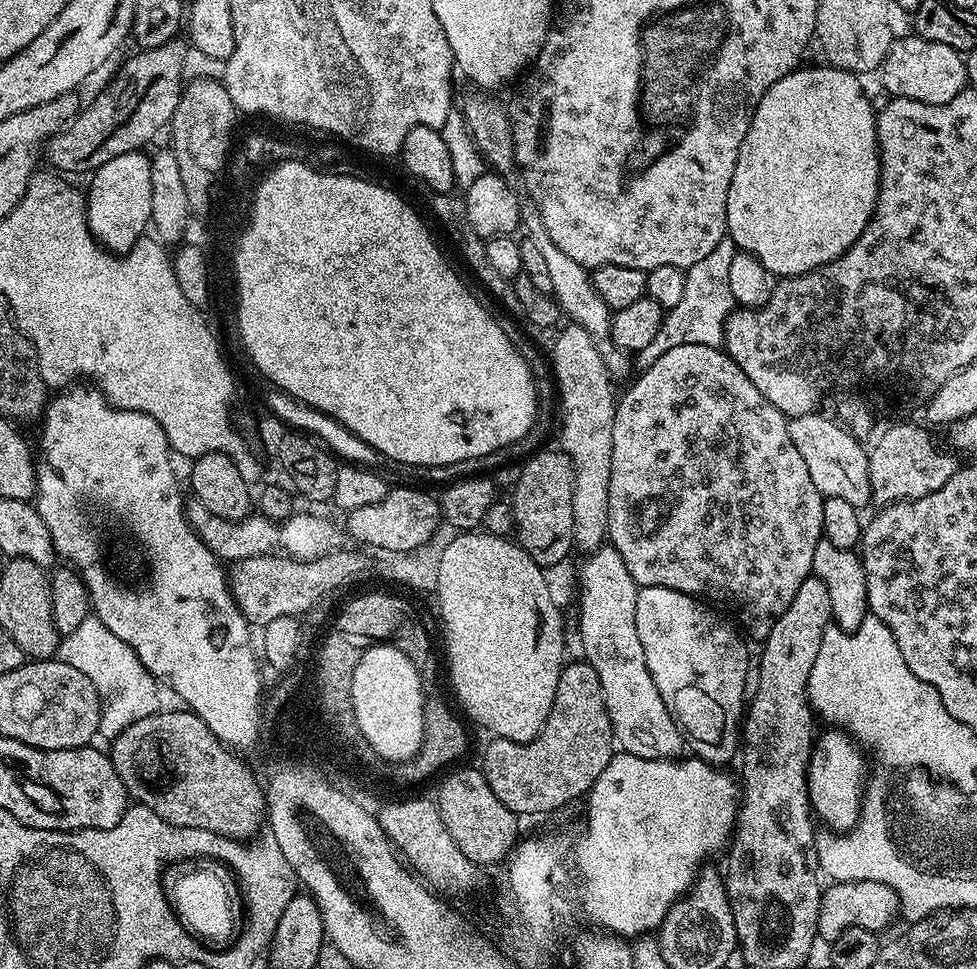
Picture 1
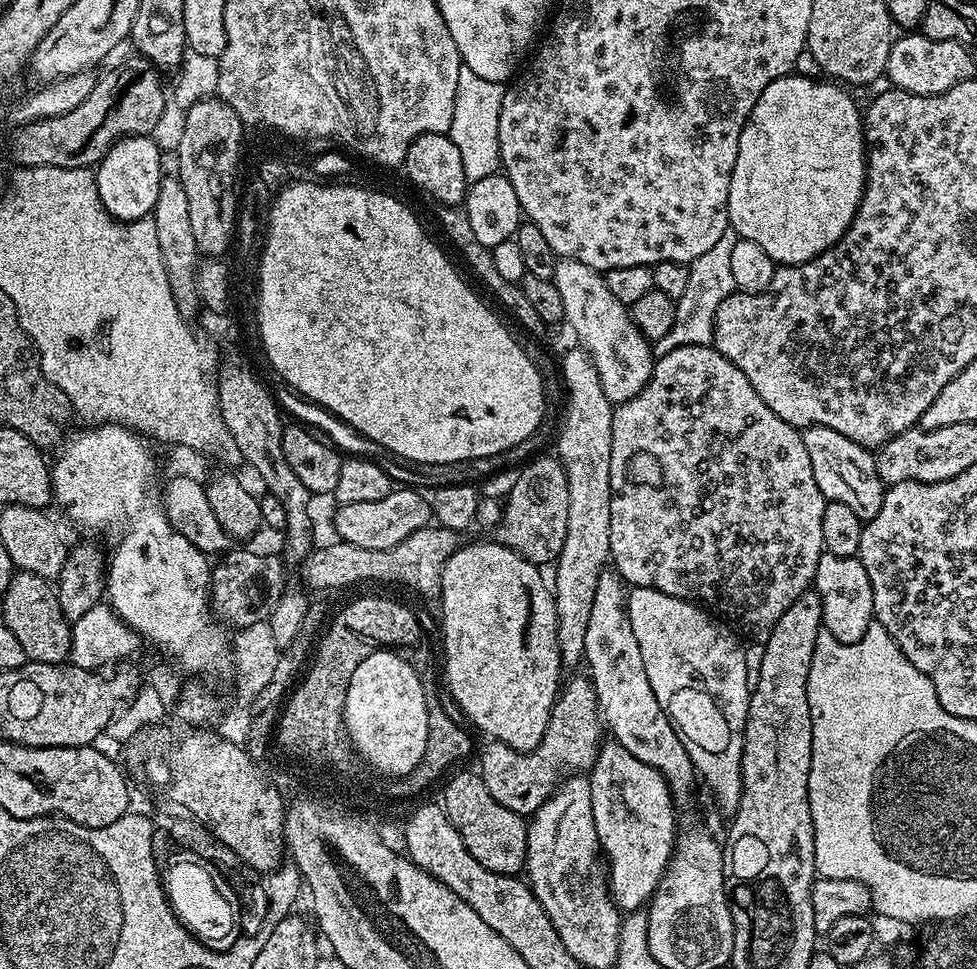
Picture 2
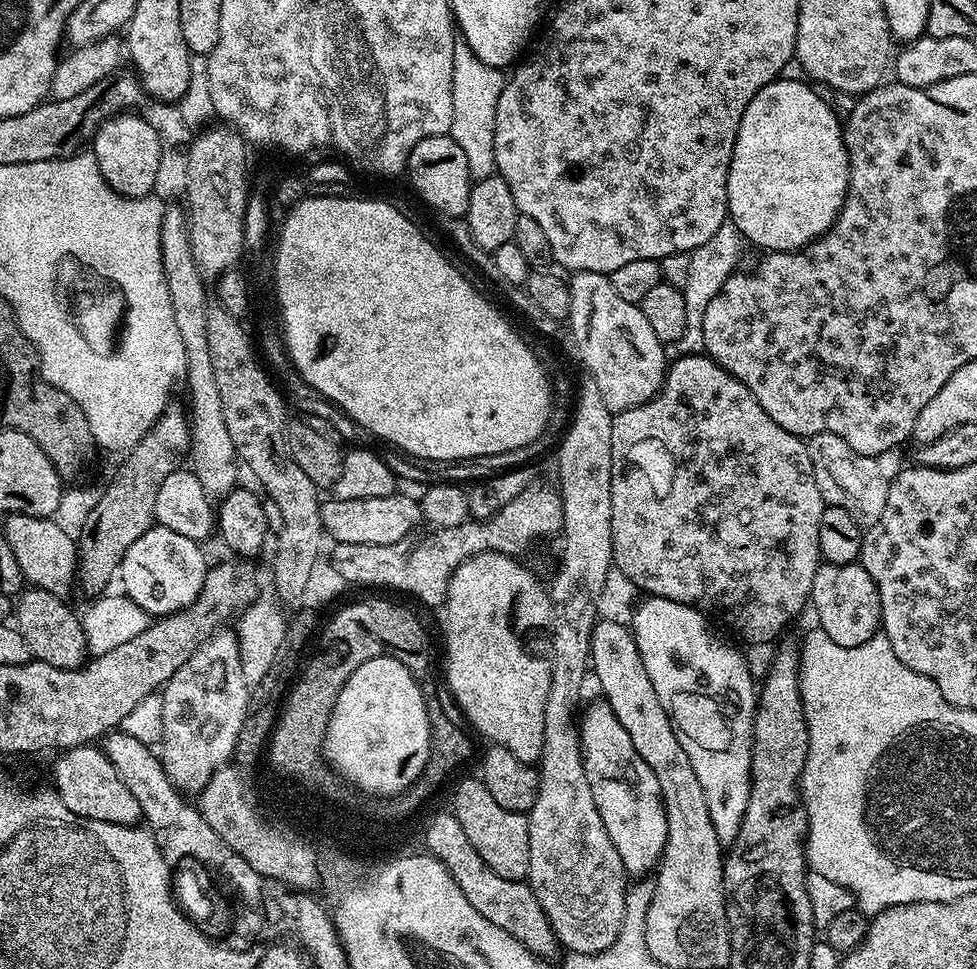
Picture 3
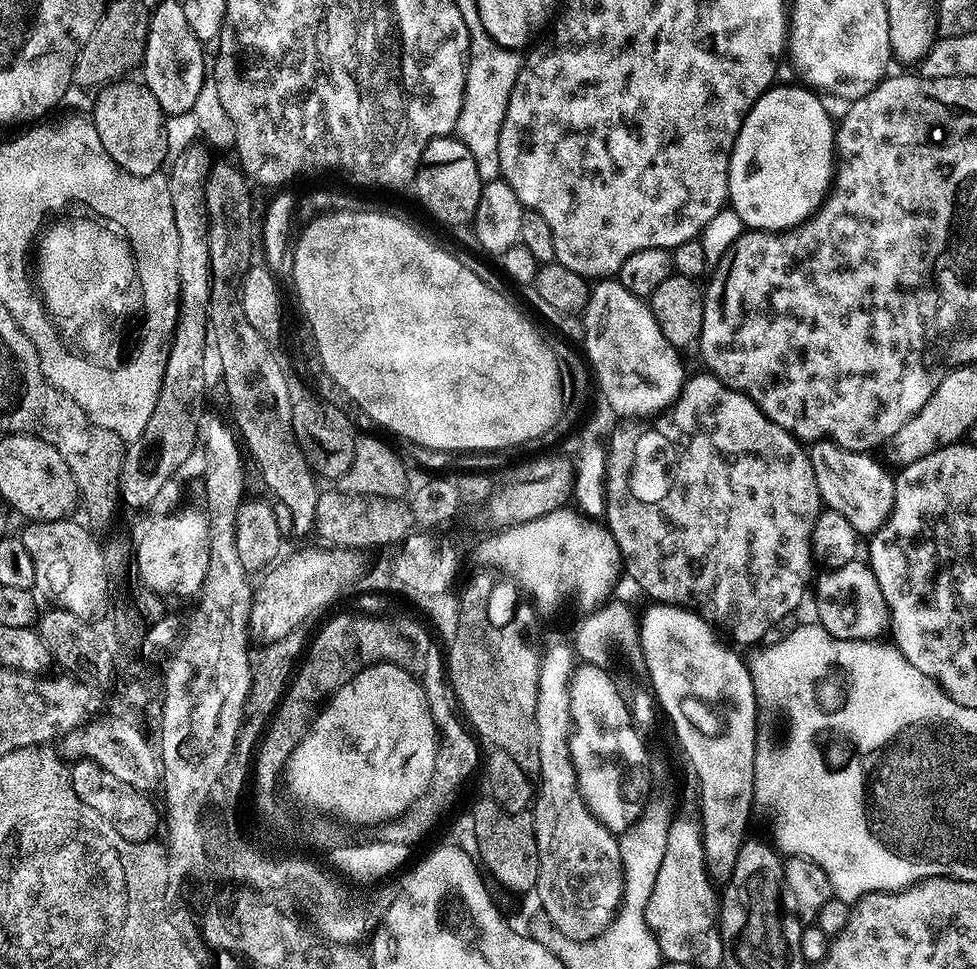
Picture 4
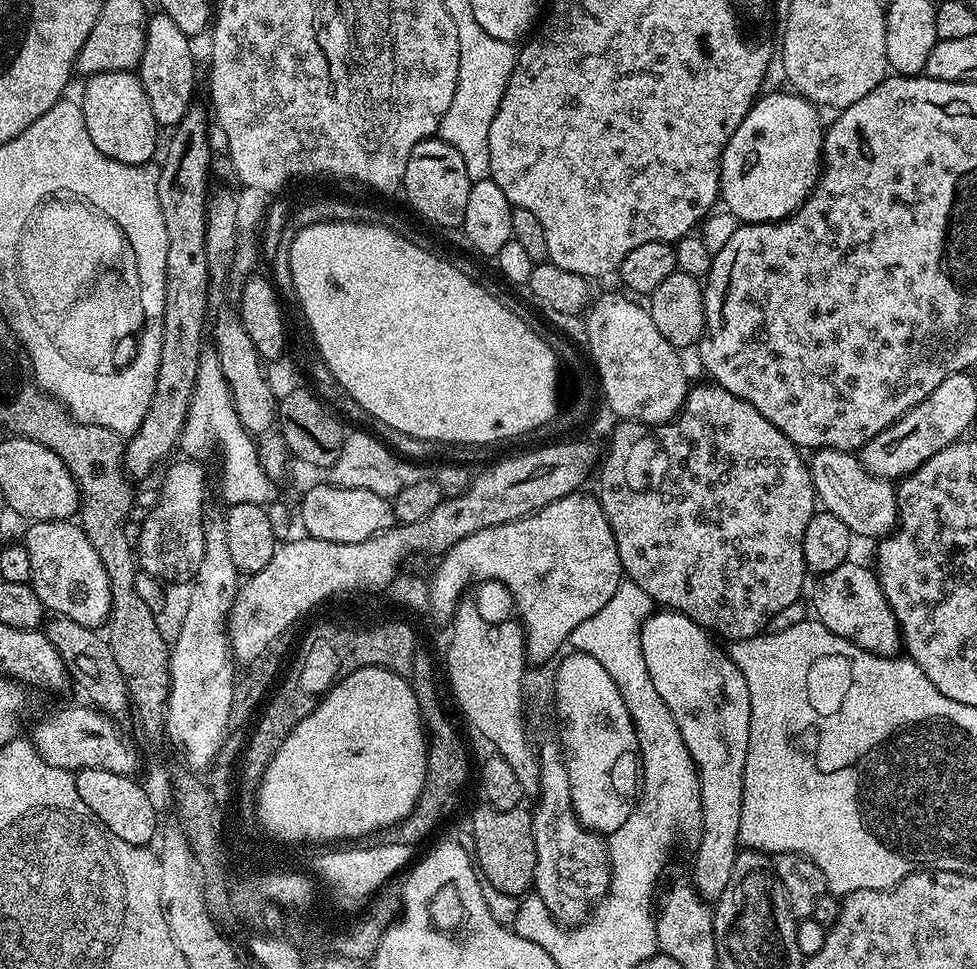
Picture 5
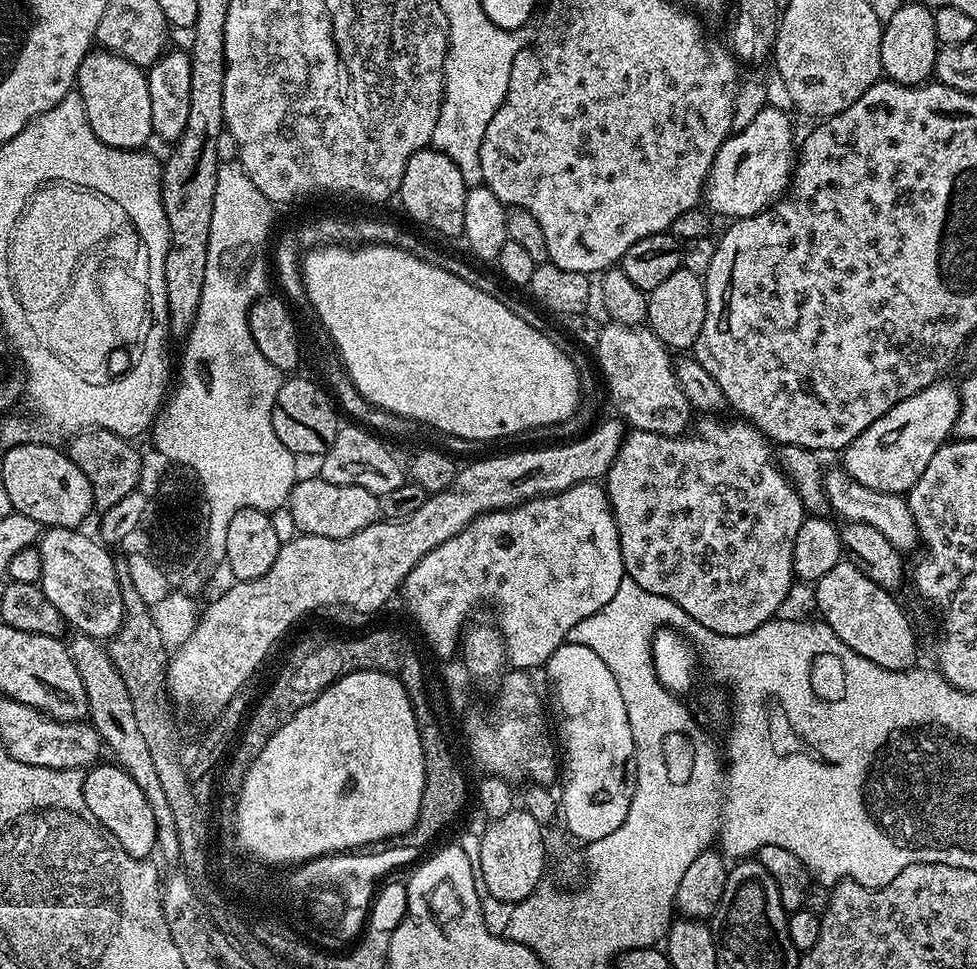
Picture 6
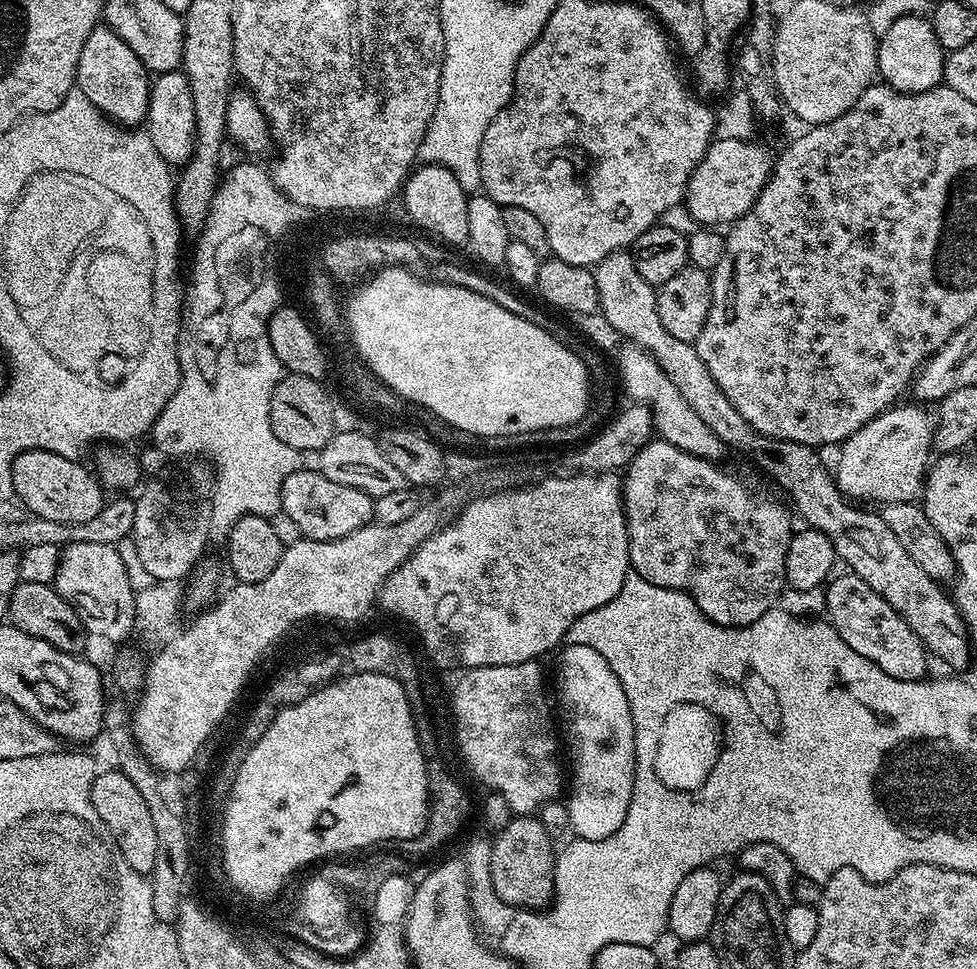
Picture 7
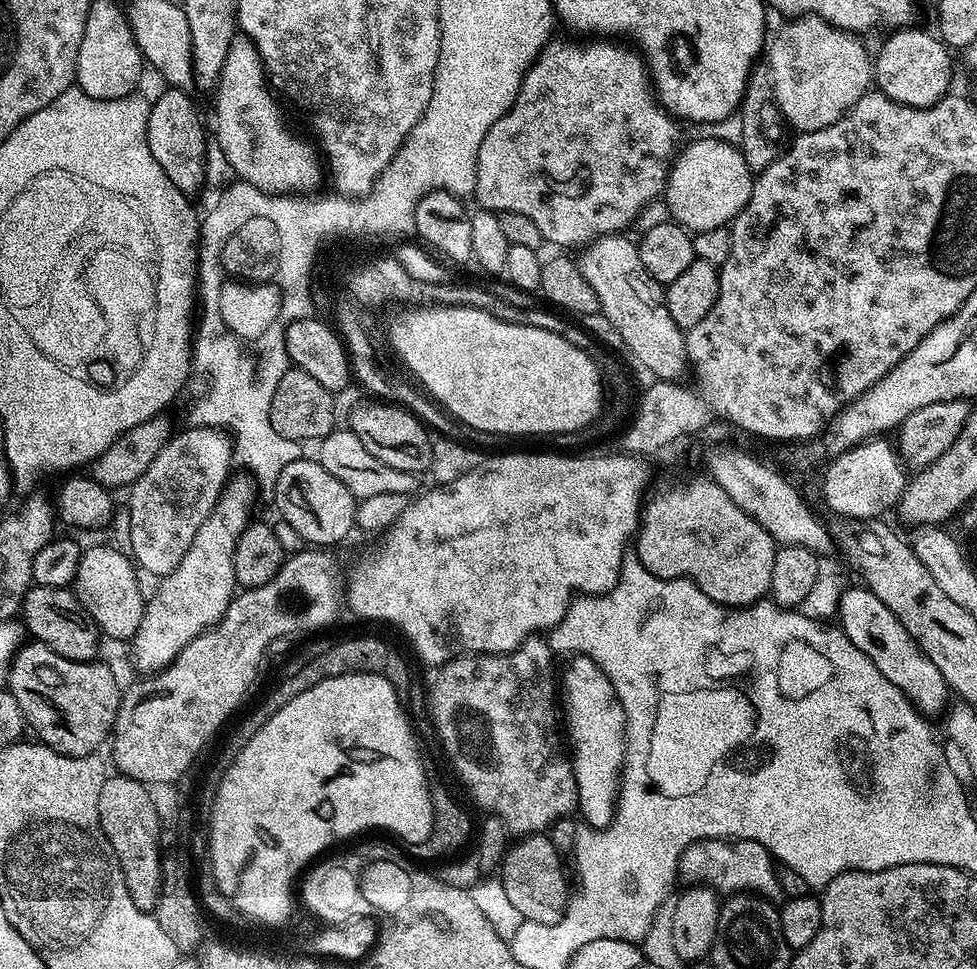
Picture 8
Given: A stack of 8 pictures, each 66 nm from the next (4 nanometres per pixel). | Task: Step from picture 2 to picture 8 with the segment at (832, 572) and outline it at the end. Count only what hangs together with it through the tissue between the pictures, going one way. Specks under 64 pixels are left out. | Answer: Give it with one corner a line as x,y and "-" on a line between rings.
857,586
845,587
841,591
838,627
846,634
846,638
850,638
850,642
854,642
854,646
858,646
858,650
862,650
862,654
866,654
866,658
870,658
870,662
874,662
874,666
878,666
878,670
891,684
898,686
898,690
908,697
919,713
935,718
940,711
939,716
949,707
950,689
938,666
934,666
934,662
922,654
918,642
906,634
906,626
902,626
902,622
898,622
898,618
894,618
894,614
890,614
882,602
878,602
870,589

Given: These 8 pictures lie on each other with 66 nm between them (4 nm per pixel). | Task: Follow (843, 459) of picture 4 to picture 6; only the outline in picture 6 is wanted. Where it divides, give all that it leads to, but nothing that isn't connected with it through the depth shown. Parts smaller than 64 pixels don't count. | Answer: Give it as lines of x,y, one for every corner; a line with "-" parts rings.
842,468
827,469
824,475
824,493
827,494
831,511
840,514
843,521
874,527
892,546
901,553
908,553
919,547
919,532
913,515
910,514
907,499
900,494
872,490
862,486
860,482

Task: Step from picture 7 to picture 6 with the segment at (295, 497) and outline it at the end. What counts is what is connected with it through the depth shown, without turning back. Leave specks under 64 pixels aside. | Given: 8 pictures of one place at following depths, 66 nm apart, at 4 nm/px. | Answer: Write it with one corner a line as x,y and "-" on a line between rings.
313,478
313,480
297,479
286,506
294,514
294,522
301,533
309,536
321,536
322,538
350,538
362,531
363,528
377,523
381,519
380,497
370,490
362,490
362,486
342,486
319,478

